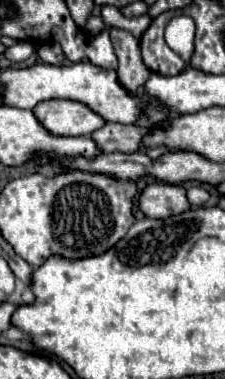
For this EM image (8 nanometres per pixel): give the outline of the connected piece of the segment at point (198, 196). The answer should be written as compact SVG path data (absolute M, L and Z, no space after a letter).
M193 186L187 190L187 198L191 204L195 206L203 206L207 200L209 200L209 192L205 188L199 188L199 186Z

